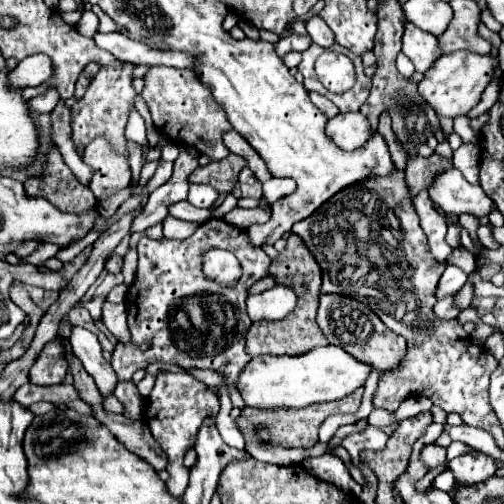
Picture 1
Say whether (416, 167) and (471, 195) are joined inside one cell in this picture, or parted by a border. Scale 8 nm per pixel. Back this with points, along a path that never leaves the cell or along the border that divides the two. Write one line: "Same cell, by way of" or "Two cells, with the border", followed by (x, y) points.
Two cells, with the border (428, 190), (430, 188), (430, 185), (433, 185), (434, 179), (439, 174), (442, 174), (445, 170), (448, 170), (450, 167), (453, 167)

